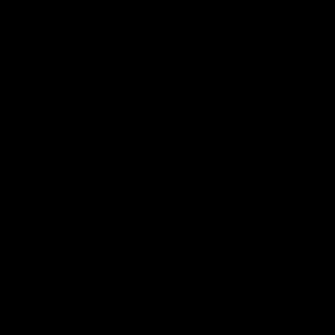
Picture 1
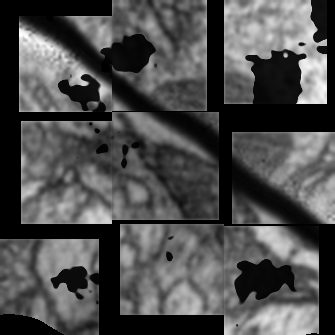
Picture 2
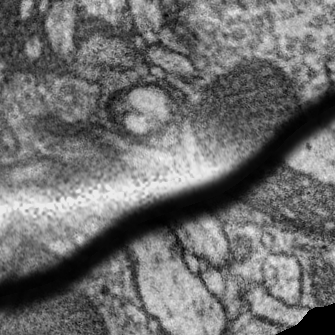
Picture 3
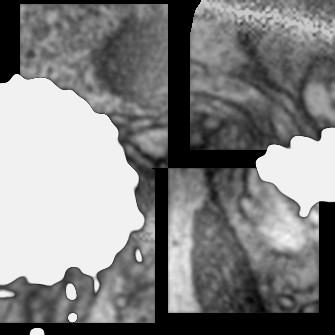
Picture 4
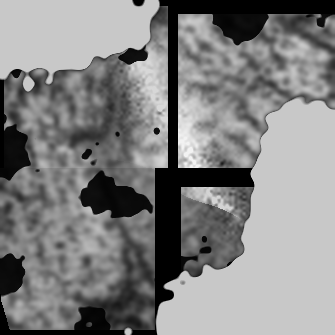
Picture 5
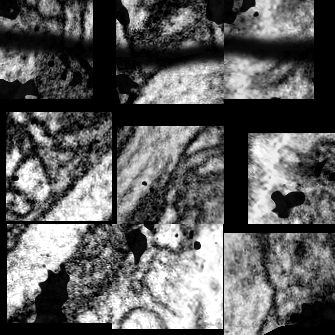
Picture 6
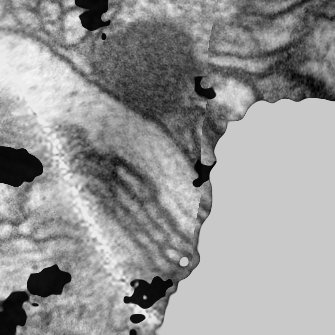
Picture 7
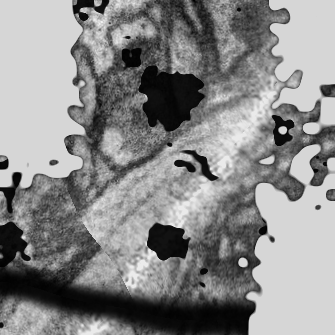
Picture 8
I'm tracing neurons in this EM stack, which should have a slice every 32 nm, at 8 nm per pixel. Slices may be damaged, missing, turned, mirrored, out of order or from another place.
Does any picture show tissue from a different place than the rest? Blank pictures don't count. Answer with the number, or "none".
5

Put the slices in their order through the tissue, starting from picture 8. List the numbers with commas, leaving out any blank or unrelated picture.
8, 6, 7, 4, 3, 2

